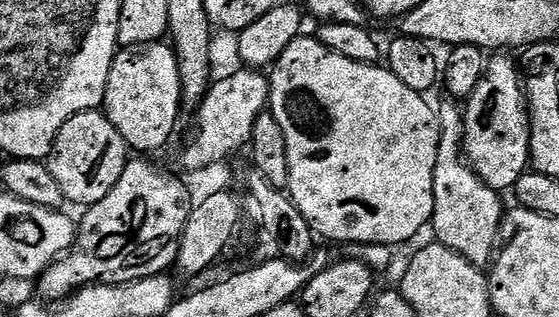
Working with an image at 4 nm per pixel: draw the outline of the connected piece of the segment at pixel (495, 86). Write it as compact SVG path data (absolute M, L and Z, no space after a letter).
M497 54L488 61L485 76L475 86L464 105L465 159L473 165L485 184L505 194L519 182L522 174L530 171L531 126L529 101L523 87L523 76L508 60L508 55Z

